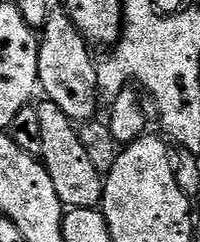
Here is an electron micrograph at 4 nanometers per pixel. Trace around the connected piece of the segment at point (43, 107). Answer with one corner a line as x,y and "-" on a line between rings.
48,99
42,102
36,106
42,135
39,157
51,175
51,183
55,183
55,195
59,195
62,206
69,209
98,208
105,190
103,174
97,170
95,163
91,163
91,158
83,148
83,139
79,139
77,134
78,126
55,102

